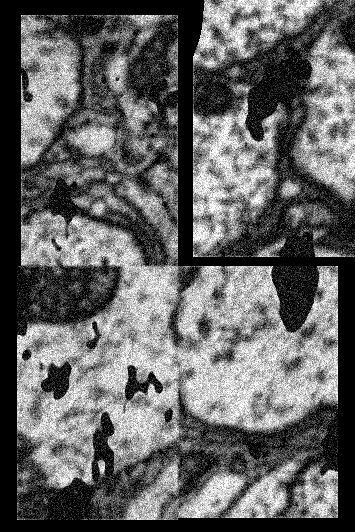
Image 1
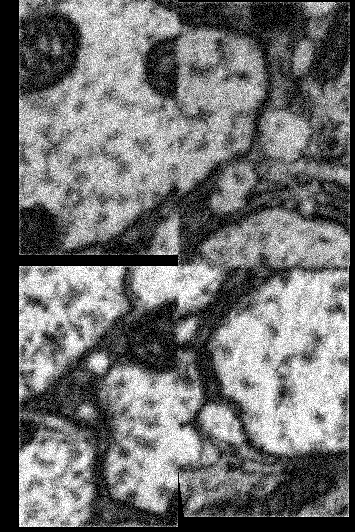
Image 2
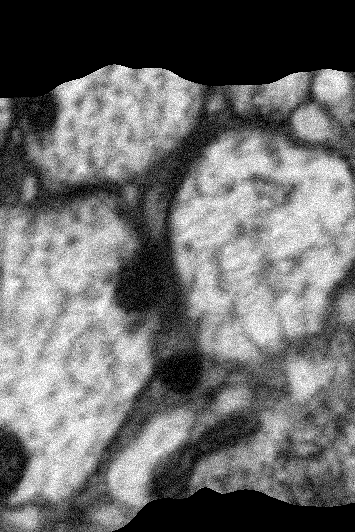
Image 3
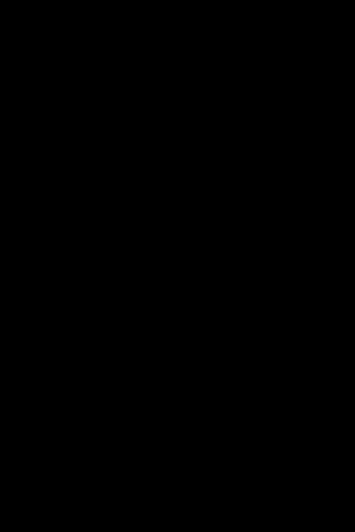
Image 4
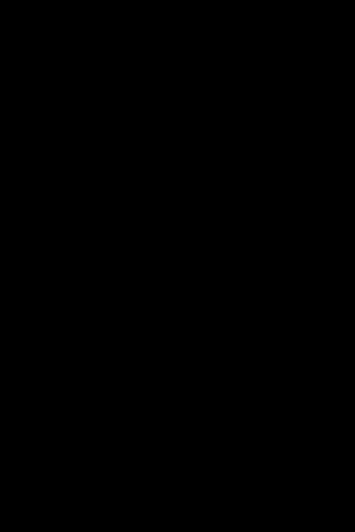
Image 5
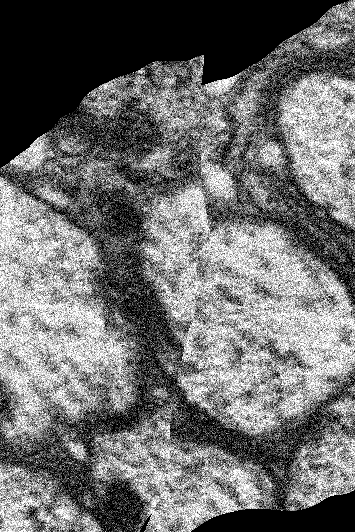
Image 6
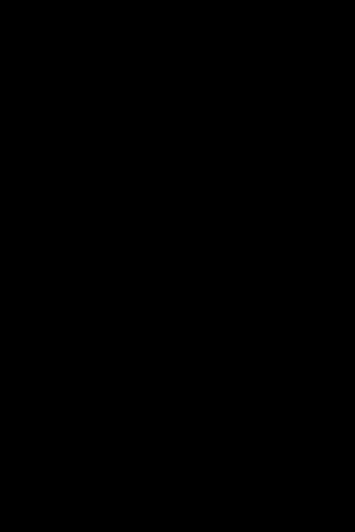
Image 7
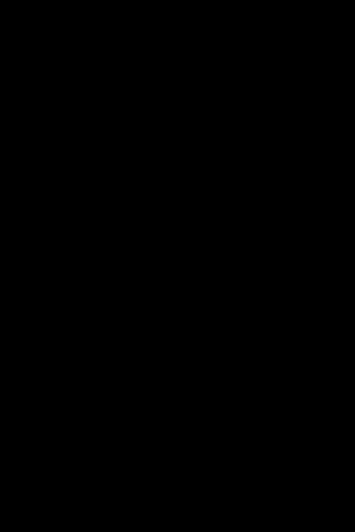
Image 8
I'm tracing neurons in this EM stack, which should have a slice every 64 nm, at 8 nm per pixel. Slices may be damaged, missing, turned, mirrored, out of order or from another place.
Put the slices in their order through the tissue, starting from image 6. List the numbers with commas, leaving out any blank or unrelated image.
6, 1, 3, 2

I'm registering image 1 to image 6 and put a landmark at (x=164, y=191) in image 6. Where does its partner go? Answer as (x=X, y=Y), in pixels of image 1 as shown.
(x=89, y=65)

